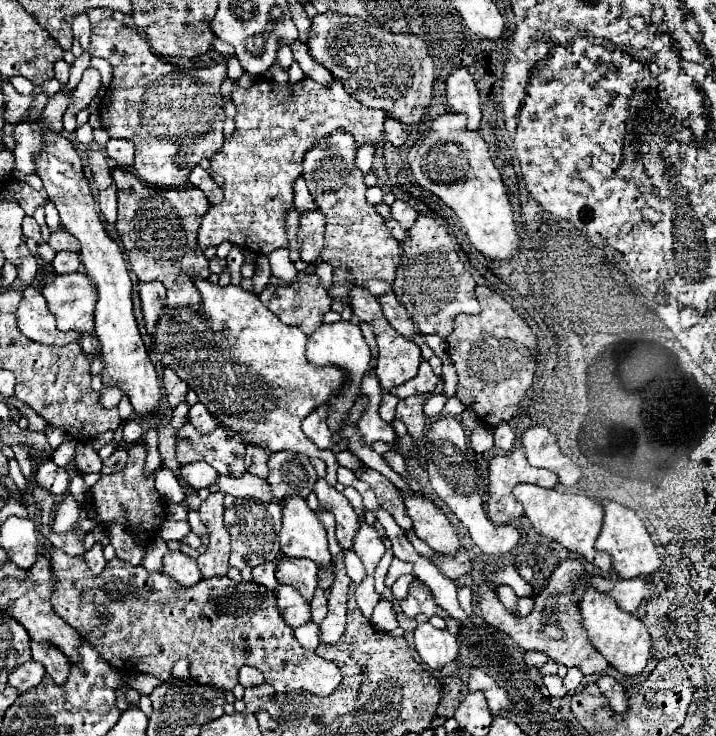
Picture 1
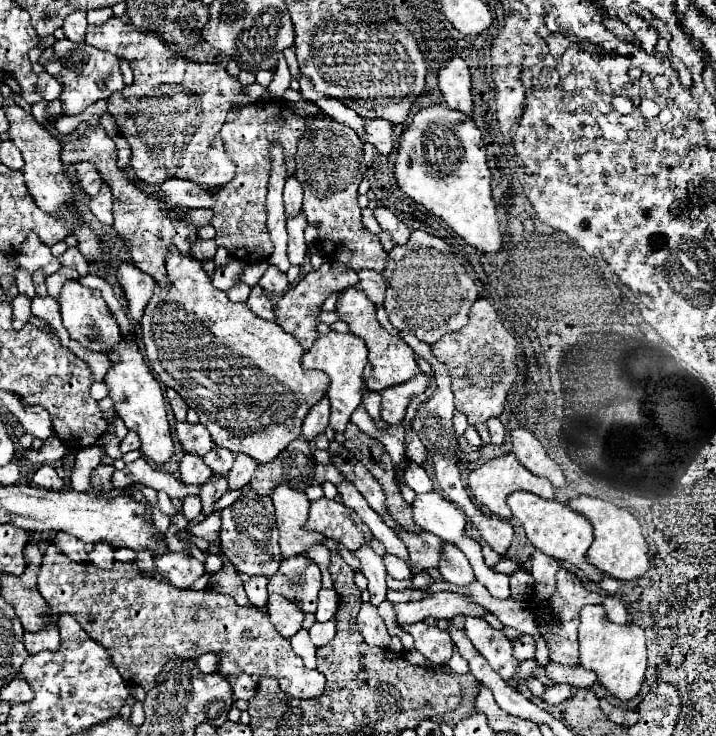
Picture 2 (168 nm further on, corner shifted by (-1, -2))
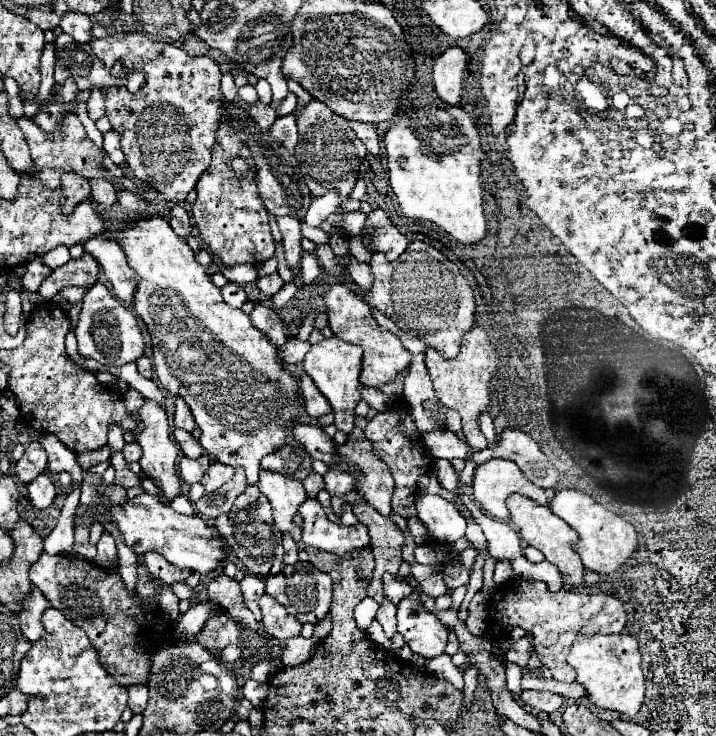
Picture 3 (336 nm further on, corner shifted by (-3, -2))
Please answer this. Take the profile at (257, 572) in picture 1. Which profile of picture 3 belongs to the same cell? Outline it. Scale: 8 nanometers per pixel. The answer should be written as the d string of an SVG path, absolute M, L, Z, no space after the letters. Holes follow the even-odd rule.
M245 576L241 582L241 596L243 596L243 602L245 606L255 614L257 622L261 622L261 610L259 610L259 598L263 596L265 592L265 582L257 576Z

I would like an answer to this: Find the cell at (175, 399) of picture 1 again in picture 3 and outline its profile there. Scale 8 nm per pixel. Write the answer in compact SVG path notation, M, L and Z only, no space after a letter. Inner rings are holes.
M177 398L177 402L175 402L175 418L173 418L173 424L175 424L175 428L187 430L187 432L193 432L195 430L195 420L193 420L191 410L185 404L183 398Z

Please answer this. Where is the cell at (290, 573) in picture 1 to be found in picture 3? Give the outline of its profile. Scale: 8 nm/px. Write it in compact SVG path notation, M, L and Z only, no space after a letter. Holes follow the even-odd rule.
M297 562L293 566L285 566L277 576L267 578L267 594L279 600L291 616L295 616L301 624L317 624L325 618L331 606L333 586L331 578L323 572L319 572L311 562Z

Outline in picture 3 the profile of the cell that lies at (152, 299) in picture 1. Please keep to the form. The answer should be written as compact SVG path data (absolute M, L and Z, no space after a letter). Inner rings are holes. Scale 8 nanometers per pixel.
M93 236L85 244L85 254L91 254L97 264L103 268L107 274L109 282L113 284L113 294L123 302L131 304L133 302L133 292L139 282L135 276L135 270L127 264L127 258L121 250L121 246L115 240L105 240L103 236Z

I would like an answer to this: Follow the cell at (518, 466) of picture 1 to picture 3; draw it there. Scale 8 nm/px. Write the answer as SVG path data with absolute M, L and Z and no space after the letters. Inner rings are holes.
M489 460L479 464L473 476L473 496L479 506L497 520L509 520L505 500L509 494L521 494L537 504L547 506L547 494L543 488L531 484L519 466L511 460Z

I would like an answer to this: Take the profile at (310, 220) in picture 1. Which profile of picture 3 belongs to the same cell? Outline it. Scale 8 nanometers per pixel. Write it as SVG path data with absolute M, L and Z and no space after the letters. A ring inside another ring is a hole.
M281 216L277 218L279 230L283 234L283 250L285 250L285 260L287 264L293 268L299 264L301 260L301 228L299 228L299 220L291 218L291 216Z

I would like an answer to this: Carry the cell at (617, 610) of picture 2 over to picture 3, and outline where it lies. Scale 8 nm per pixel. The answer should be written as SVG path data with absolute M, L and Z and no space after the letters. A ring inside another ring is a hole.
M509 580L501 584L491 602L491 624L489 634L493 638L501 636L501 628L525 628L533 634L535 652L539 660L551 670L555 680L573 682L575 676L569 676L569 664L565 662L571 644L577 634L619 634L627 624L627 614L623 604L609 594L581 594L571 590L561 590L557 594L549 592L545 582L527 582L527 580Z

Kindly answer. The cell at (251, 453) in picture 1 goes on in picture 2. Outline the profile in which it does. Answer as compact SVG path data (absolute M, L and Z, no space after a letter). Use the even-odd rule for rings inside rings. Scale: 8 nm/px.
M235 454L235 464L229 472L229 488L241 488L245 486L251 478L253 478L253 472L257 470L259 462L255 458L249 458L247 454Z

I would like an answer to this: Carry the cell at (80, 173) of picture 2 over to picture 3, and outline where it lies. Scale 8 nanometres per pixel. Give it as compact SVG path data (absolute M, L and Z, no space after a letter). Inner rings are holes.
M73 172L63 174L59 190L61 190L61 208L65 214L71 214L79 202L83 202L91 196L89 180L85 180L83 176L73 174Z

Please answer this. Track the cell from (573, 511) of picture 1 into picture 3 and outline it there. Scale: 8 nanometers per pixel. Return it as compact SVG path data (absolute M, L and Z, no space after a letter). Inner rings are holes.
M511 494L507 498L507 508L509 508L509 518L517 526L521 538L529 546L541 550L545 554L545 558L559 568L561 576L569 576L571 586L583 586L585 568L579 562L579 554L575 554L575 550L571 548L573 542L577 542L575 530L571 530L571 526L567 526L567 522L563 522L559 516L555 516L551 510L547 510L547 506L539 506L533 500L519 496L519 494Z

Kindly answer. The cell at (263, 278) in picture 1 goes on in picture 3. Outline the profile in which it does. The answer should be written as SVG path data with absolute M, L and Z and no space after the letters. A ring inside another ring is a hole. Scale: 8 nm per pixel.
M255 306L255 310L251 312L251 324L261 330L265 334L267 340L271 340L271 344L281 346L287 342L287 328L283 326L283 320L279 318L279 314L267 306Z

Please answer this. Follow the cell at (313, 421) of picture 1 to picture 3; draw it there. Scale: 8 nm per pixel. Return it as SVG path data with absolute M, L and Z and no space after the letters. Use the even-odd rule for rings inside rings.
M301 374L299 386L301 386L301 394L303 394L303 406L311 418L319 418L319 416L331 412L327 398L317 390L317 386L313 384L309 374Z

